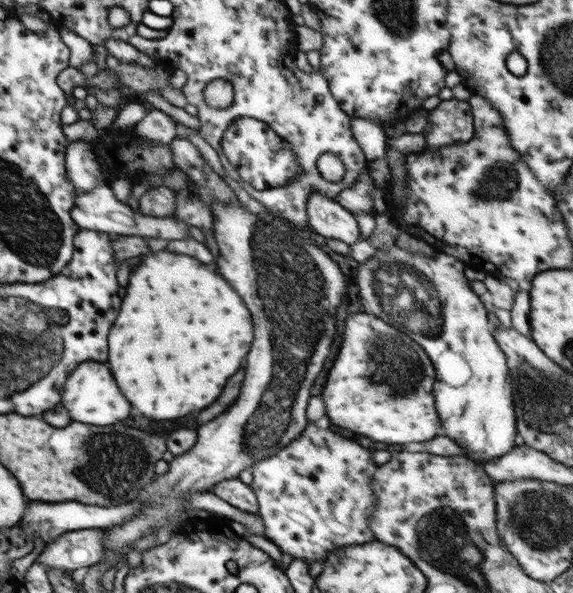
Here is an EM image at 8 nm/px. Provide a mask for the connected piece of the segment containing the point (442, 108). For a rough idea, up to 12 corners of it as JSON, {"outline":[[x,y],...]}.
{"outline":[[442,101],[429,112],[428,148],[458,146],[475,132],[467,101]]}

